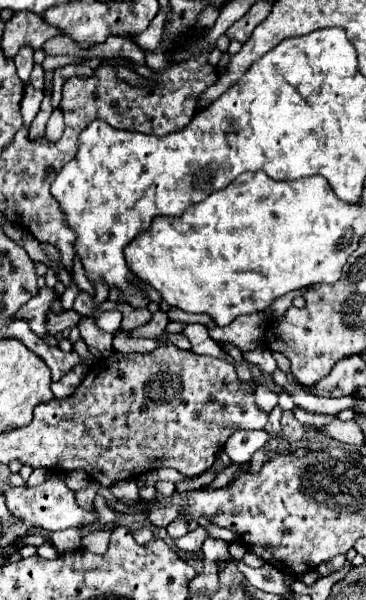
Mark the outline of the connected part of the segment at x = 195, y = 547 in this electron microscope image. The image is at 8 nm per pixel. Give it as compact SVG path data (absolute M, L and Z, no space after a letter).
M196 528L194 532L188 532L180 538L174 540L174 544L184 550L184 552L200 552L202 550L202 542L208 538L208 532L204 528Z

